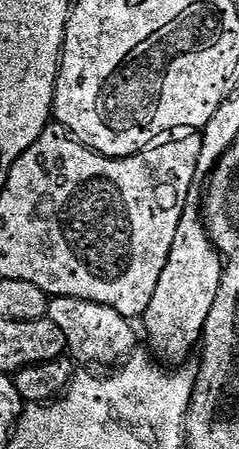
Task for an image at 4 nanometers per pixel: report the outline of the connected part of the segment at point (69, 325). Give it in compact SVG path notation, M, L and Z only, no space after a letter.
M54 297L49 302L47 317L48 320L55 323L55 327L59 327L59 331L63 331L63 339L65 340L68 356L78 366L93 367L89 365L98 365L99 368L105 369L101 371L109 371L114 367L124 365L130 357L138 352L137 333L133 330L134 322L130 318L119 315L117 311L106 305L99 305L90 301L80 301L74 297Z

